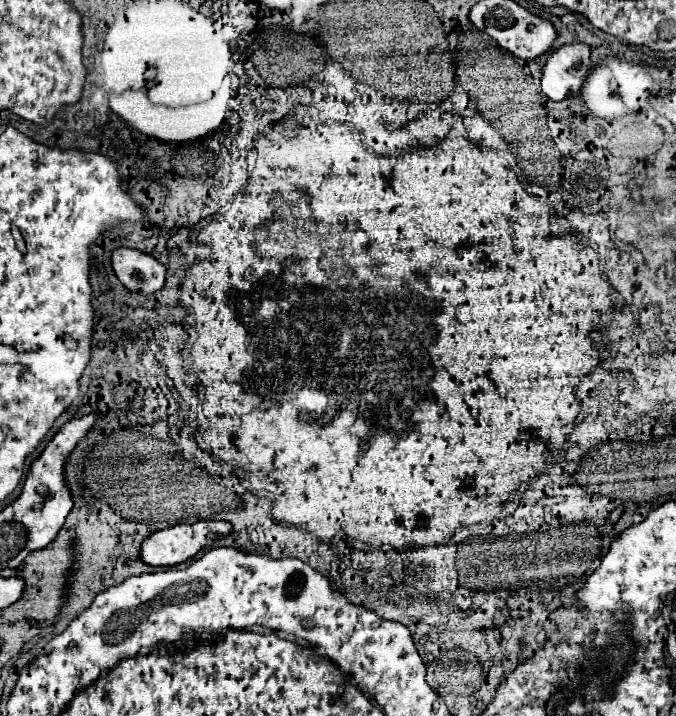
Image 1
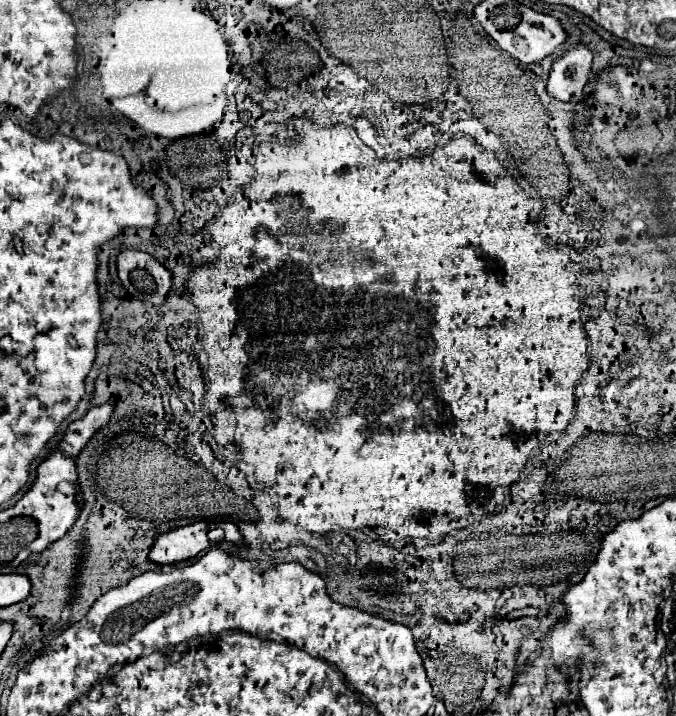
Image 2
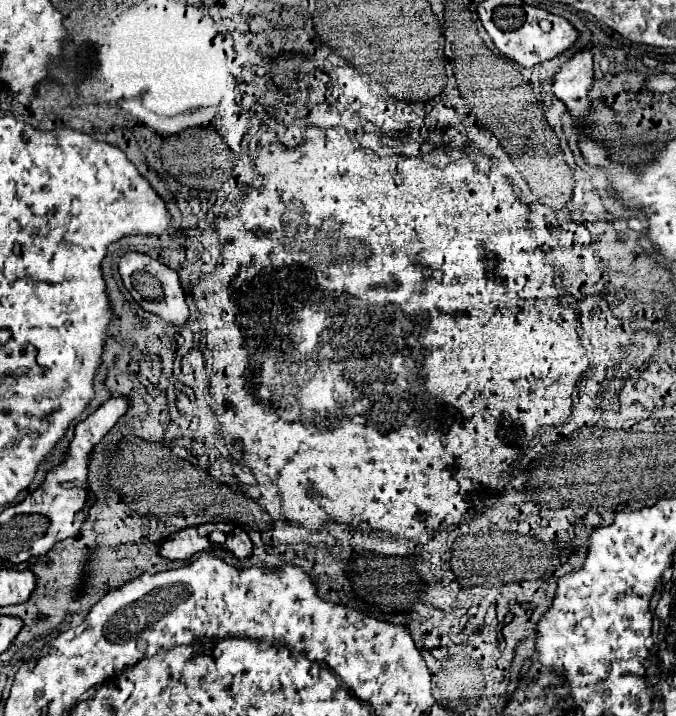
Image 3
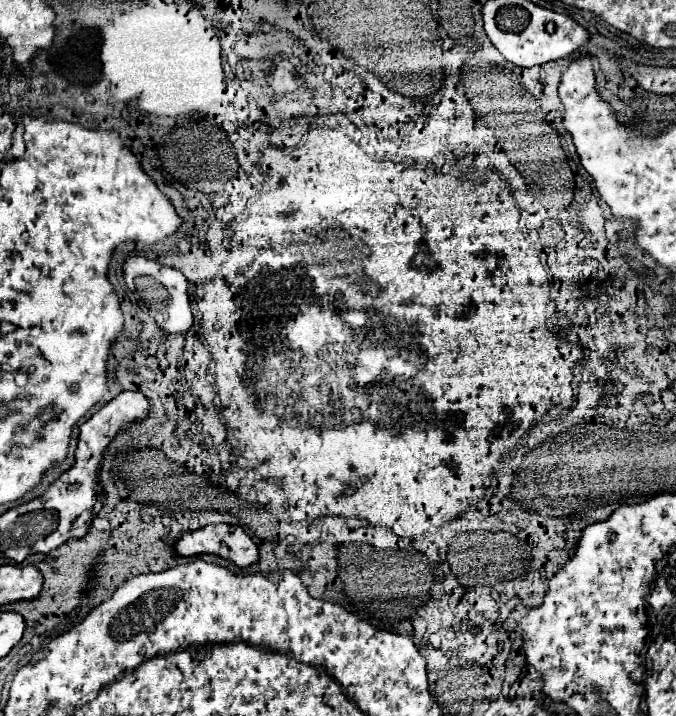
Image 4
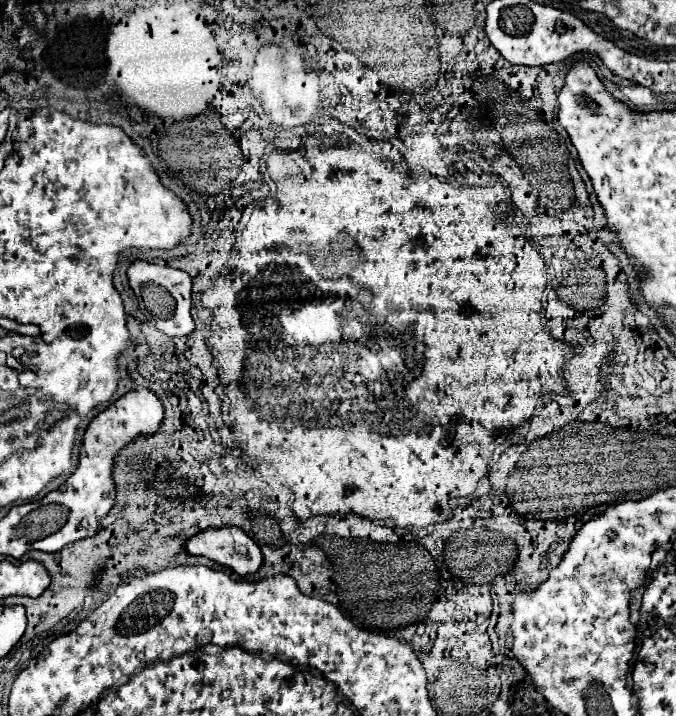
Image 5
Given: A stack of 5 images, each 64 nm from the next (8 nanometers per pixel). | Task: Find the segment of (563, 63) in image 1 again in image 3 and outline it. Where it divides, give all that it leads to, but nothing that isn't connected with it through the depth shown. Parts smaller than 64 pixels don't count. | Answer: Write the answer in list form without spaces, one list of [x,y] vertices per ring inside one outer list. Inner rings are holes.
[[[590,50],[576,52],[552,76],[554,96],[566,104],[576,122],[582,122],[582,128],[588,124],[590,114],[590,100],[588,100],[590,82],[592,82]]]

